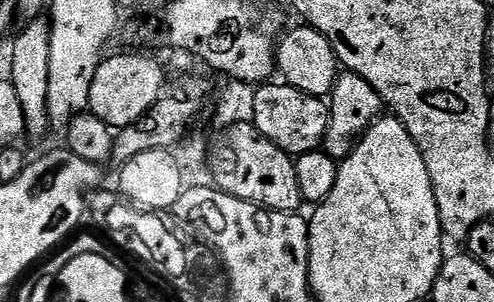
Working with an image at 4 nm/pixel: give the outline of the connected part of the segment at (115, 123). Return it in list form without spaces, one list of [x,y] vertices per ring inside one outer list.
[[[144,52],[123,53],[116,54],[113,58],[105,57],[100,63],[90,87],[87,107],[91,114],[98,116],[107,126],[113,128],[129,126],[137,122],[166,89],[164,70],[152,59],[155,57]]]

